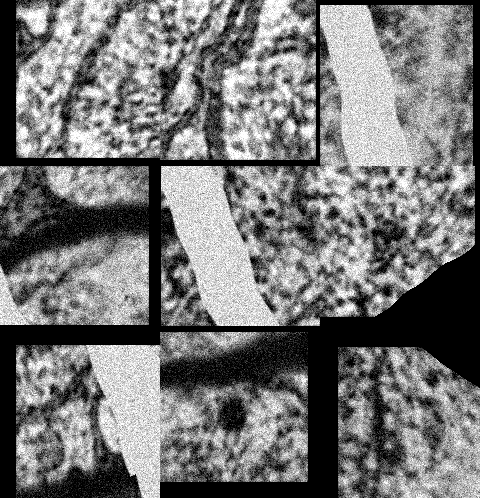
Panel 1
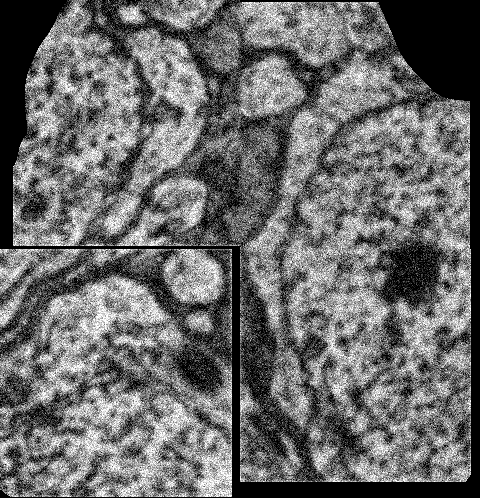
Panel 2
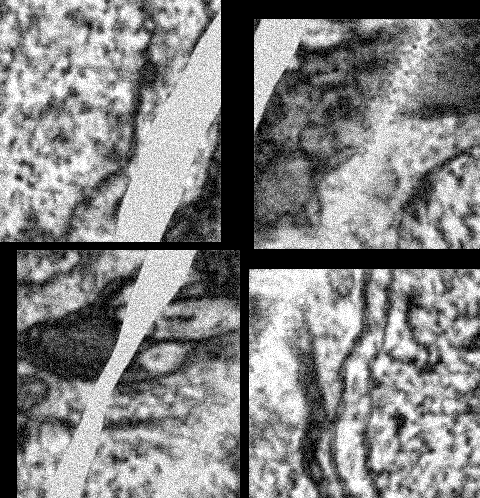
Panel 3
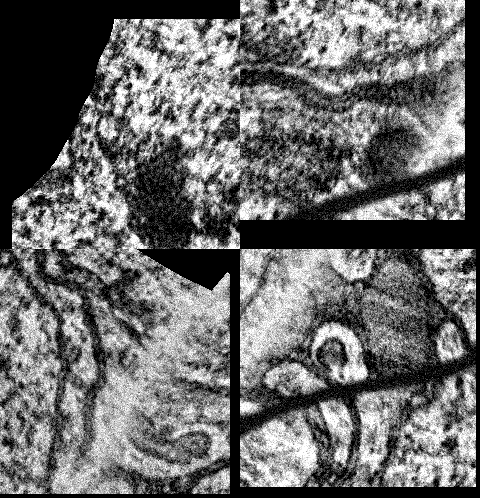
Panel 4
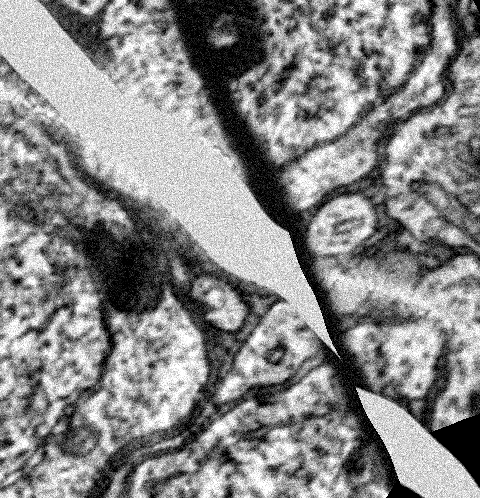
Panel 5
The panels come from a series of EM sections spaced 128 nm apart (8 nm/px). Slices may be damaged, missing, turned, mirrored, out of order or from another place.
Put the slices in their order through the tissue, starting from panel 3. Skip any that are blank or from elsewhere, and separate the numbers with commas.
3, 1, 2, 5, 4

